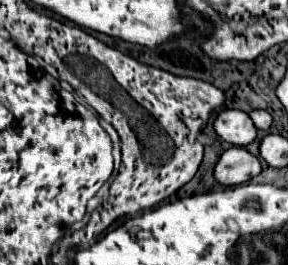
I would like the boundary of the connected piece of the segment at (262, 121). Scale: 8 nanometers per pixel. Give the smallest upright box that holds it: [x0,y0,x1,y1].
[250,110,272,130]

